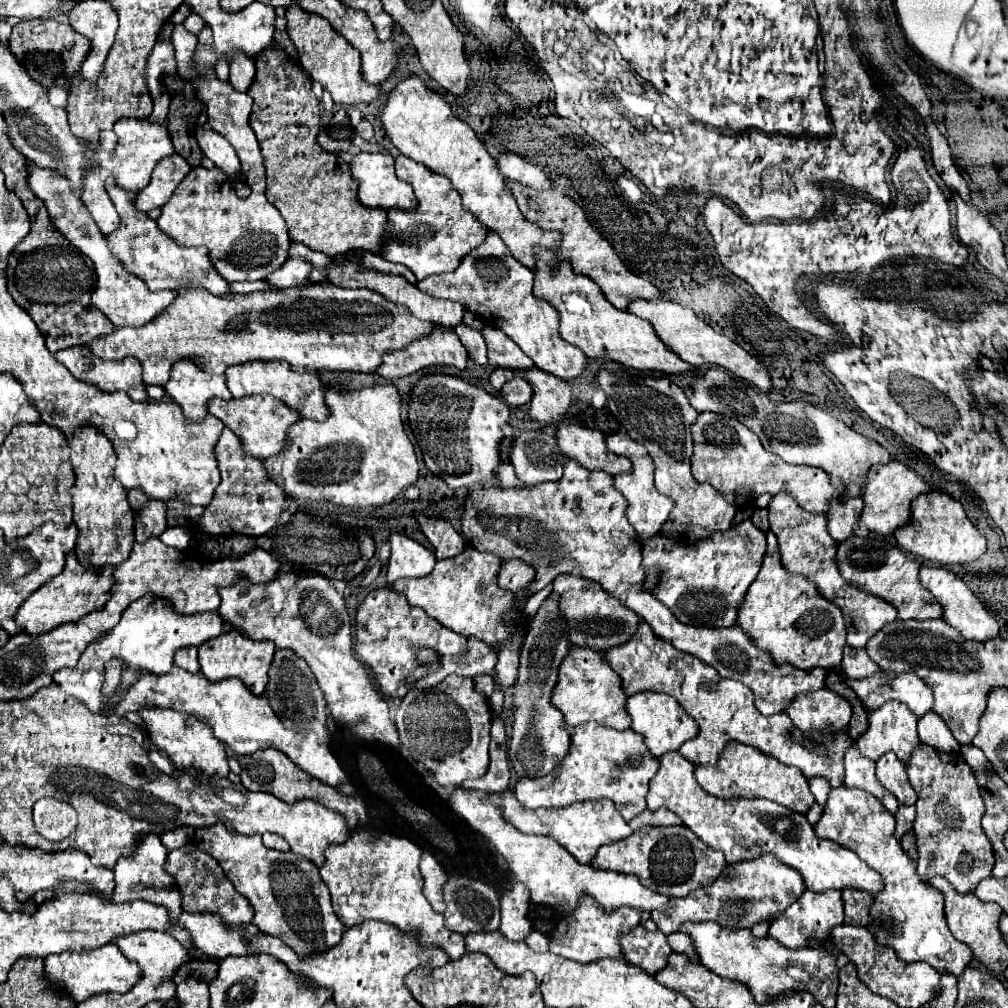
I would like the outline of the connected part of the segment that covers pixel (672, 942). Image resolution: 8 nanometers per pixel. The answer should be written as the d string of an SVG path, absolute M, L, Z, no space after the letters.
M672 933L672 935L667 936L668 943L673 952L685 953L691 962L699 963L699 957L694 951L694 945L690 943L690 937L685 933Z

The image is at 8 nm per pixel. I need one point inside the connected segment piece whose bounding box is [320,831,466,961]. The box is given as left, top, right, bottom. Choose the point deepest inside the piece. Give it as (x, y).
(377, 874)

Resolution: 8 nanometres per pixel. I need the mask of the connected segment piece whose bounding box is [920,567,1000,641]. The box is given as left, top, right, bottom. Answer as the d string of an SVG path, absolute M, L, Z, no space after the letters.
M922 567L920 581L936 597L936 601L944 607L944 621L948 625L952 625L954 629L958 629L962 633L962 637L966 637L970 641L972 639L988 641L992 637L998 637L998 631L1000 631L998 621L992 617L992 613L988 611L984 601L980 597L976 597L972 593L972 589L956 573L946 571L942 567Z

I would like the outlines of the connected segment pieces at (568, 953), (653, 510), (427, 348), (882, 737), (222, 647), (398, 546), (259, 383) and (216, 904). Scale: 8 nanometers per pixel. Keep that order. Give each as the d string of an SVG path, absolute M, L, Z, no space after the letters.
M582 895L576 903L576 909L570 915L566 915L556 925L556 929L548 935L550 953L562 955L562 957L578 961L578 963L598 961L604 957L618 959L618 957L622 957L622 947L618 945L618 937L622 933L634 929L640 923L640 917L642 917L642 909L632 909L628 905L622 905L614 911L606 911L594 897Z
M620 431L620 433L614 433L610 437L606 437L606 445L612 453L616 455L624 455L632 461L634 465L634 471L632 473L626 473L626 475L616 475L616 489L620 489L620 493L624 493L624 497L628 499L628 511L626 511L626 517L630 521L630 525L636 529L638 537L640 539L650 539L654 537L662 525L666 523L668 515L670 515L670 509L674 507L674 503L670 501L670 497L666 495L660 495L656 489L654 489L654 479L652 479L652 471L654 471L654 465L650 461L650 455L646 451L644 445L638 445L634 439L630 439L630 435L626 431Z
M434 333L434 337L426 337L426 341L416 341L410 349L386 355L376 373L384 379L400 379L438 365L464 371L466 361L468 353L456 333Z
M888 701L886 705L882 705L874 713L870 713L868 721L870 721L868 731L856 741L858 751L864 757L868 757L868 759L878 761L884 753L894 751L902 763L908 763L912 751L922 743L920 737L918 737L918 731L916 731L916 723L918 721L914 717L914 713L910 713L910 709L904 703L900 703L900 701Z
M232 629L228 633L222 633L206 643L200 645L198 651L198 661L202 667L202 673L210 679L210 681L220 681L226 677L238 677L244 681L244 685L256 693L262 695L268 683L268 669L274 657L276 645L272 641L254 641L250 637L246 637L242 631Z
M392 533L390 535L390 561L388 561L388 583L394 583L396 579L404 577L426 577L436 563L436 557L432 551L416 543L414 539L408 539L406 535Z
M272 359L272 361L250 361L246 365L238 365L230 371L226 371L228 377L228 389L232 391L232 395L238 397L246 397L246 395L274 395L274 397L282 397L284 401L288 401L288 405L292 409L298 409L298 413L302 413L302 417L306 419L316 419L316 421L326 421L326 417L330 415L330 409L324 401L324 393L326 389L336 389L342 391L342 383L324 383L322 379L318 379L318 375L310 375L310 373L294 373L290 369L290 363L282 361L282 359Z
M184 845L182 849L170 851L166 865L164 865L164 869L174 877L176 889L182 895L184 911L188 911L188 913L218 913L230 927L250 923L252 921L250 903L246 901L246 897L236 893L234 885L230 885L230 881L218 867L220 867L218 861L214 861L208 853L202 853L202 849L196 849L194 845Z

